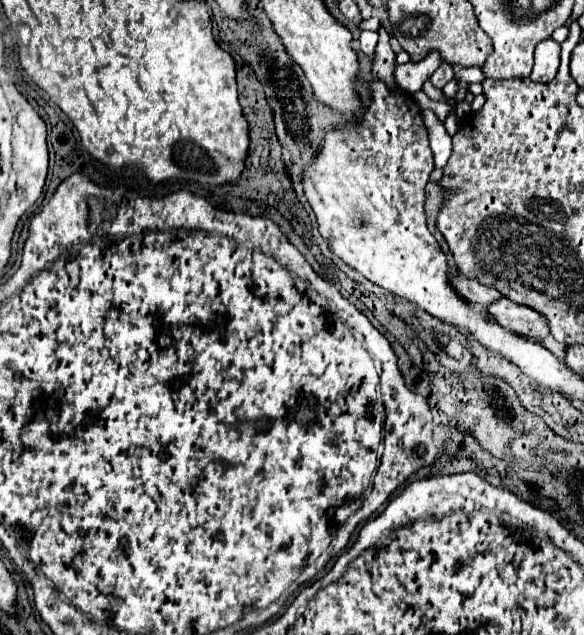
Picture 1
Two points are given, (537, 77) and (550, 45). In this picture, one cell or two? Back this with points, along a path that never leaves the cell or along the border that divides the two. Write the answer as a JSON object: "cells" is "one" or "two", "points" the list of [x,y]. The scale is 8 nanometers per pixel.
{"cells":"one","points":[[543,61]]}

